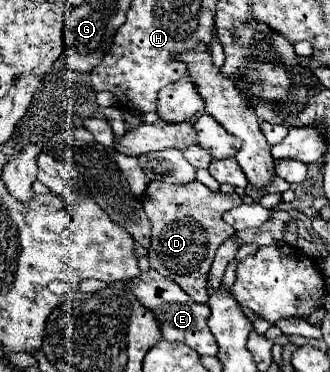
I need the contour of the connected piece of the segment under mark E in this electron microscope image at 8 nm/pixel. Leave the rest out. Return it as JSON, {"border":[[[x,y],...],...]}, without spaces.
{"border":[[[154,269],[140,273],[140,277],[129,281],[129,286],[134,295],[138,297],[138,301],[152,309],[154,317],[160,323],[162,329],[162,337],[166,341],[178,341],[188,345],[190,349],[194,349],[198,355],[214,355],[216,353],[216,339],[212,337],[210,329],[208,329],[208,317],[210,317],[210,307],[196,303],[192,297],[188,297],[174,281],[168,281],[166,277],[162,277],[160,273],[156,273]]]}

